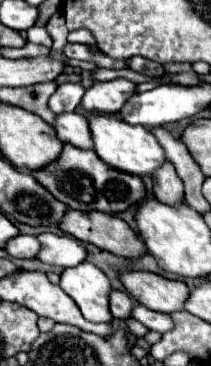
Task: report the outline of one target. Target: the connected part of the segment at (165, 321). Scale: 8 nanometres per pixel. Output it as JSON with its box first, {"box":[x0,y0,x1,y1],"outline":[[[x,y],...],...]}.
{"box":[132,306,172,332],"outline":[[[136,306],[132,308],[132,318],[136,318],[138,322],[142,322],[148,330],[156,330],[156,332],[168,332],[172,328],[172,320],[168,314],[162,314],[162,312],[154,312],[154,310],[148,310],[146,306]]]}

